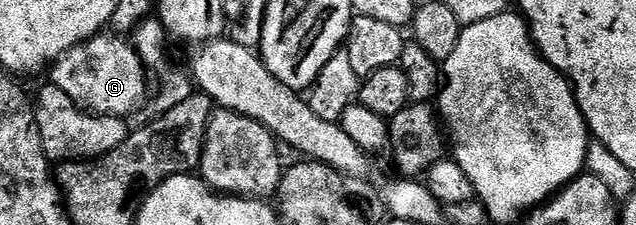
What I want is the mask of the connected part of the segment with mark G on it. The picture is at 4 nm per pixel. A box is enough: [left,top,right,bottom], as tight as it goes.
[50,35,149,118]

